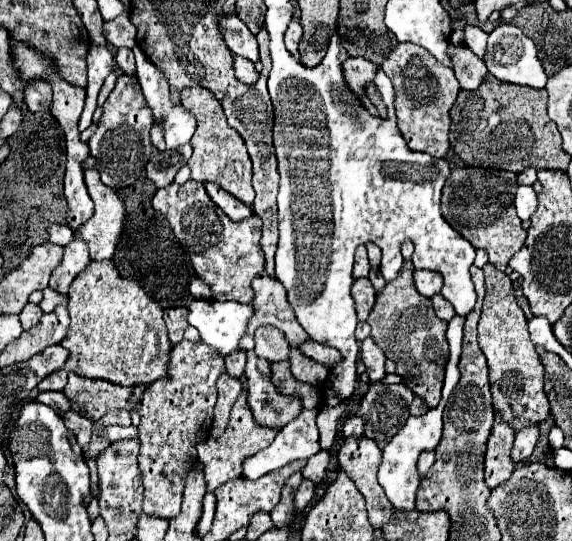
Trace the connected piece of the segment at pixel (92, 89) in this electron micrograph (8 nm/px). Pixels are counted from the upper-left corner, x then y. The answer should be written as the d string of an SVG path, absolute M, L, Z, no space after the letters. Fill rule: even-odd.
M93 44L89 48L87 66L89 66L89 74L87 74L89 82L87 82L87 102L85 102L81 120L79 120L79 130L81 132L91 126L91 116L93 116L95 106L97 106L97 94L103 86L103 80L113 70L113 56L105 46L95 46Z

